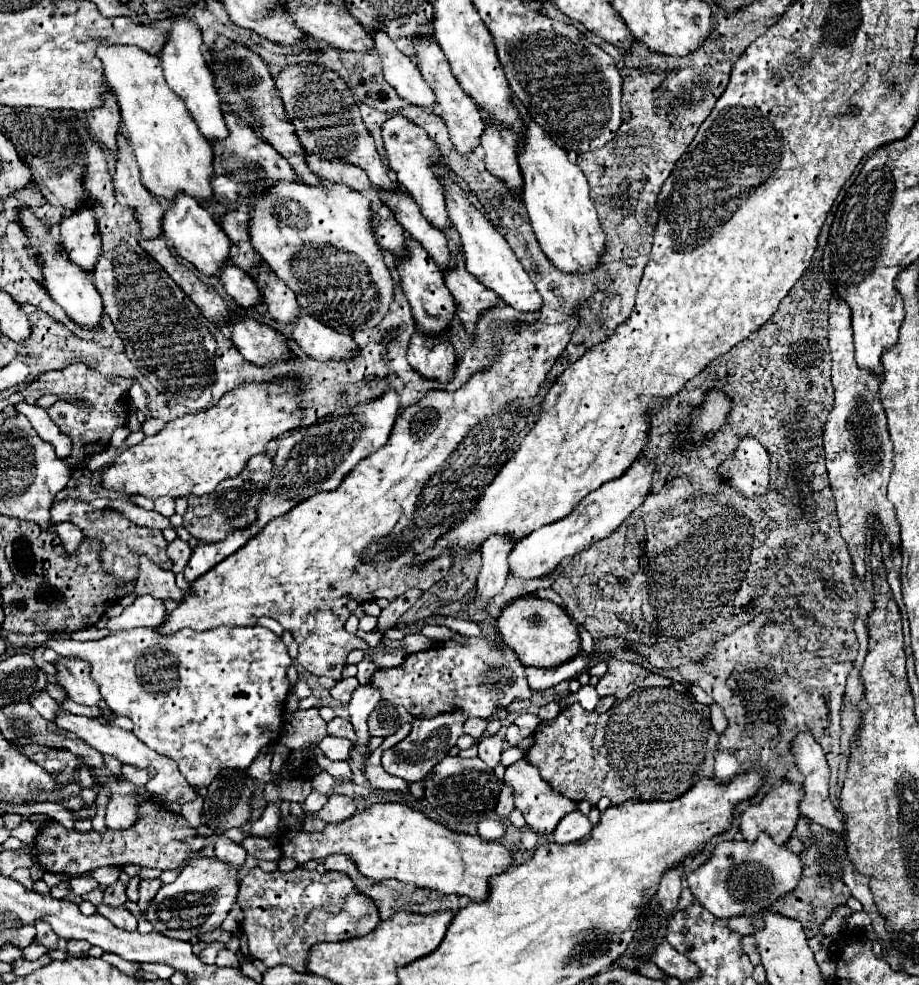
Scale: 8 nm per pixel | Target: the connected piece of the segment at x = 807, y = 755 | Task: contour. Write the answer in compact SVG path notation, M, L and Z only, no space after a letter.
M800 731L792 745L790 745L790 751L796 759L796 765L800 767L802 775L804 775L804 799L800 801L800 811L802 815L806 815L808 819L812 819L814 823L834 831L834 833L844 833L844 823L842 819L836 817L836 809L834 805L830 803L828 799L828 777L830 777L830 769L828 769L828 763L826 763L826 757L822 753L822 747L816 743L816 739L812 737L812 733L808 731Z

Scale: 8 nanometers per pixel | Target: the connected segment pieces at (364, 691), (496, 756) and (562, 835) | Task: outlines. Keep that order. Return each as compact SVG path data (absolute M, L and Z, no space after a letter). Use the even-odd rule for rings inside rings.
M366 683L366 685L358 685L352 693L352 699L350 699L350 723L354 725L354 731L358 735L358 741L356 741L356 749L368 757L370 753L366 751L366 743L370 739L368 735L368 725L366 725L366 719L368 715L372 713L372 709L378 705L380 701L380 689L374 687L372 683Z
M490 735L490 737L482 737L478 741L478 757L490 765L496 767L500 761L500 751L502 751L502 737L500 735Z
M580 811L568 813L554 829L554 841L558 843L570 843L570 841L578 841L582 837L586 837L592 829L592 823L588 821L586 815L582 815Z

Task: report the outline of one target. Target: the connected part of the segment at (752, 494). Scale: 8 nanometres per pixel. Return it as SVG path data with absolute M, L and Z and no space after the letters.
M744 435L732 459L722 463L720 473L726 483L746 499L762 497L770 483L770 455L754 435Z

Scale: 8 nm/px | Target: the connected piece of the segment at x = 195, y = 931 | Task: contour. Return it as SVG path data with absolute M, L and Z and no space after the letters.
M204 857L190 861L174 883L162 885L156 897L150 901L146 915L146 921L152 923L154 931L180 941L192 941L202 933L208 933L222 925L226 913L230 911L232 903L236 901L238 893L238 881L236 871L218 861L216 857Z

